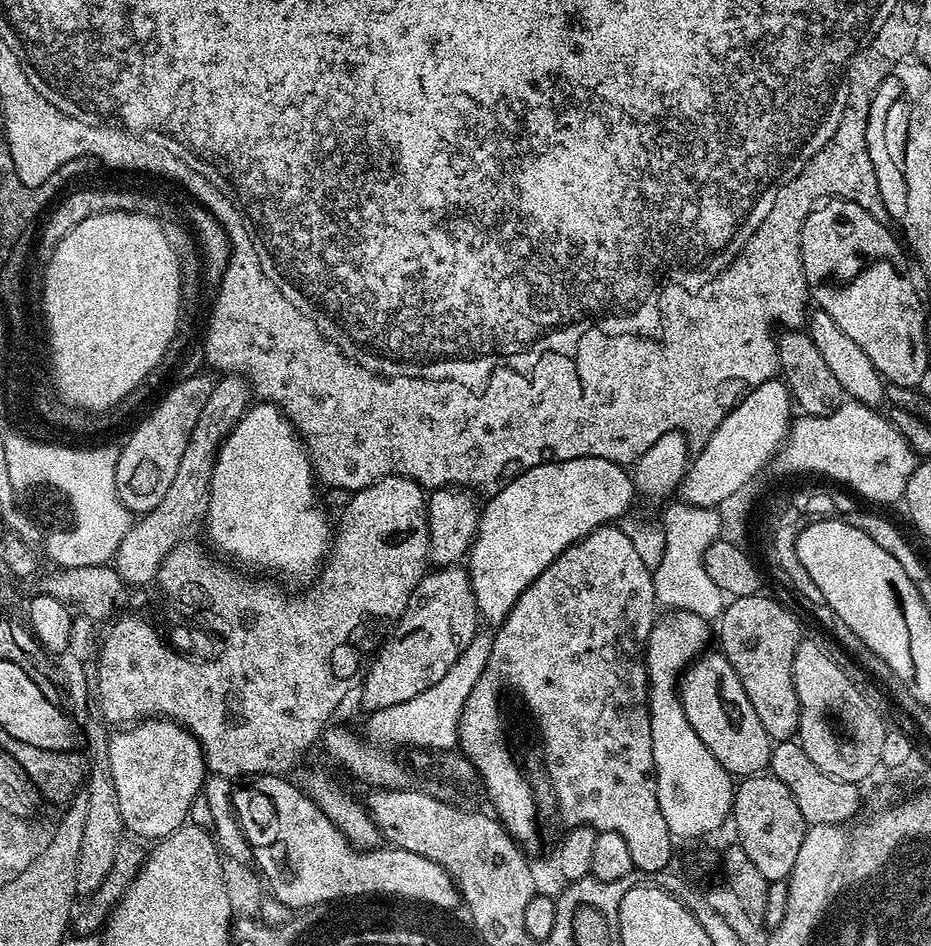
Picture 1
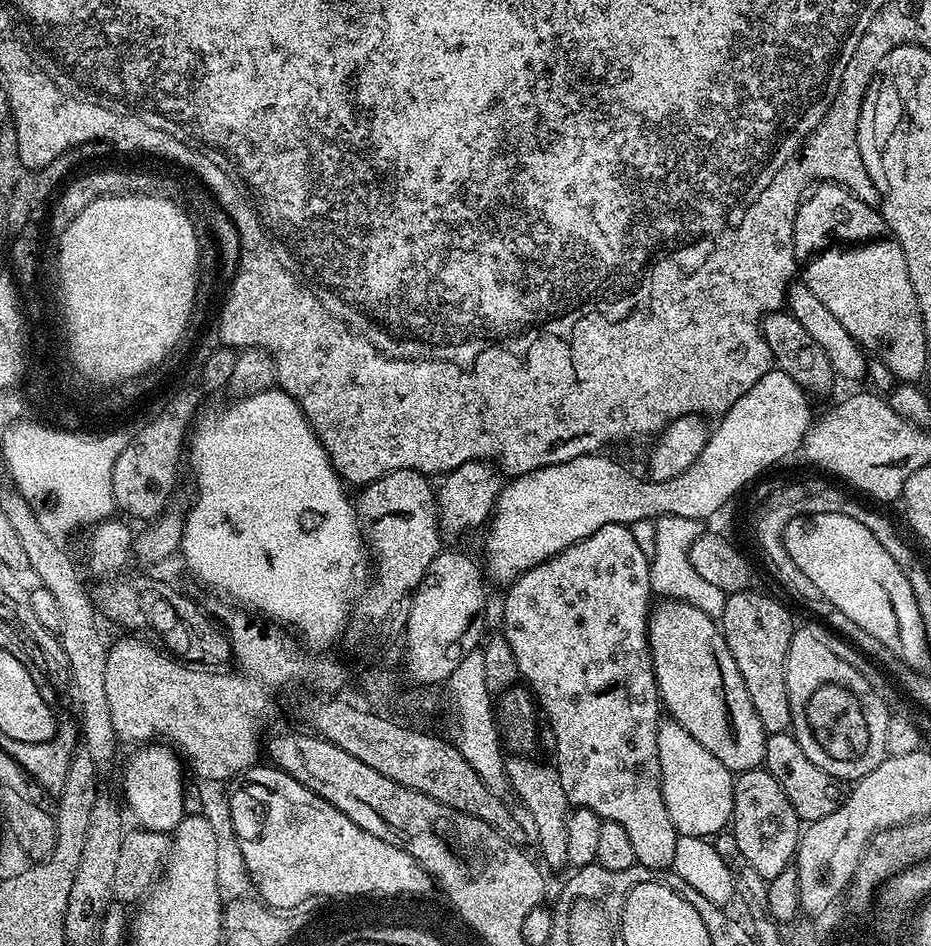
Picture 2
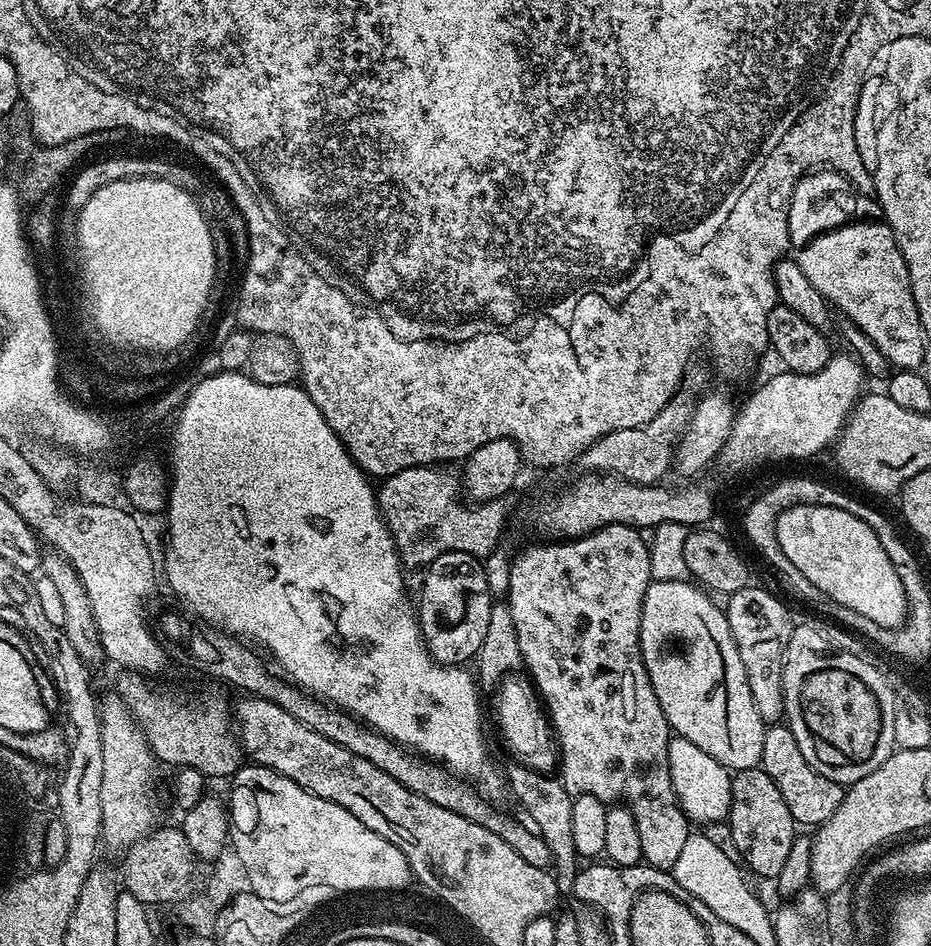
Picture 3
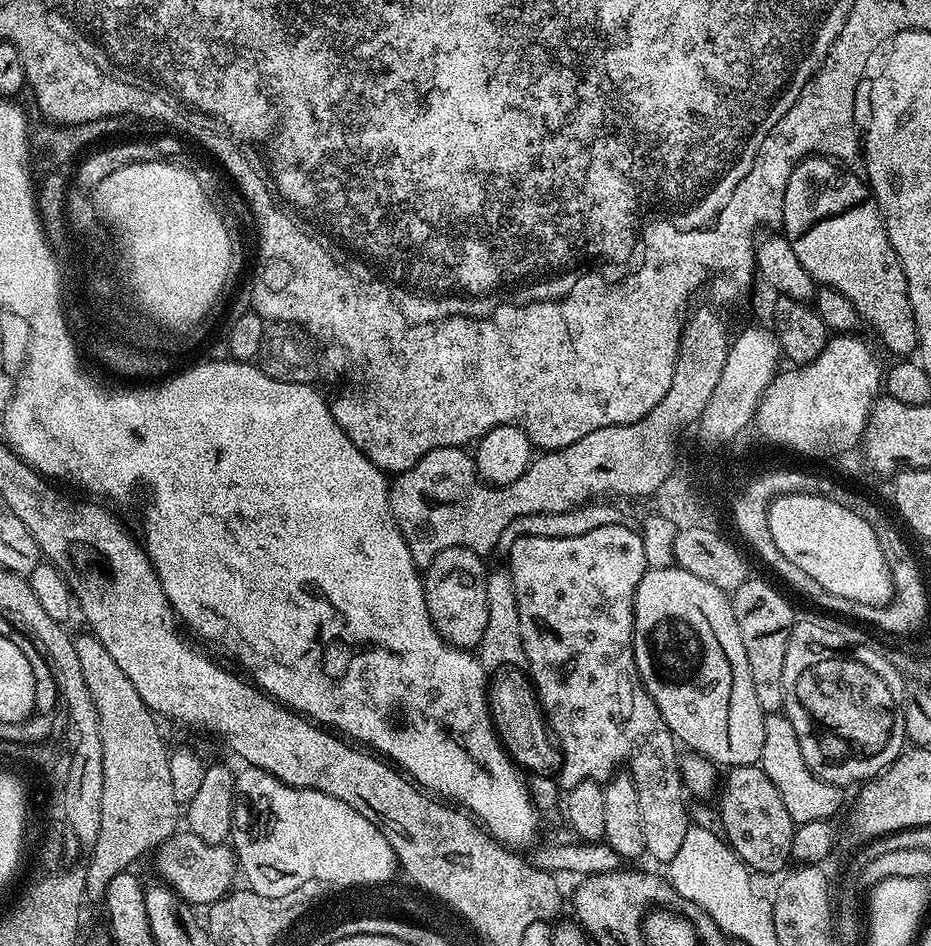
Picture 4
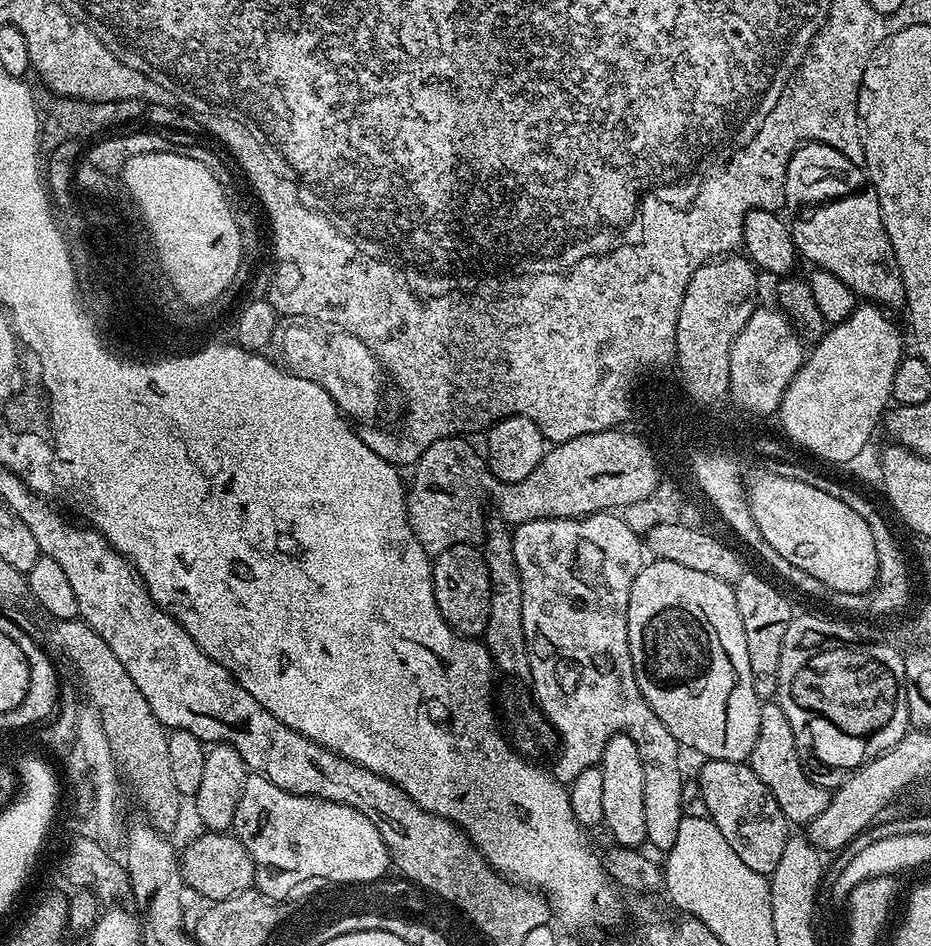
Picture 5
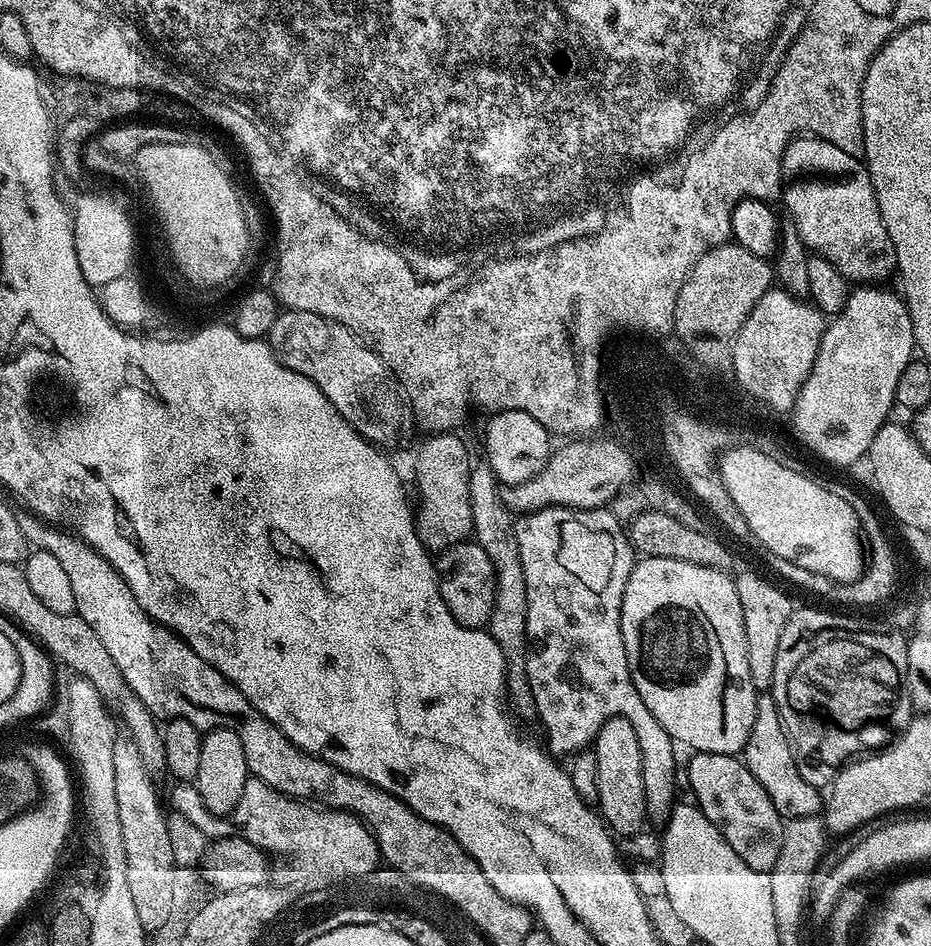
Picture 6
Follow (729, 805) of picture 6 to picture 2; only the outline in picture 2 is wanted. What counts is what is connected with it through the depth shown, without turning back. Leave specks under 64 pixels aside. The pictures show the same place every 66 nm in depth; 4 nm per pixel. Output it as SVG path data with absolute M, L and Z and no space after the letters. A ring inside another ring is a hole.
M763 767L751 768L749 772L741 772L735 777L732 785L732 822L730 831L737 839L738 848L743 857L757 870L766 881L778 878L782 870L786 870L795 861L796 848L800 845L802 822L798 814L794 814L794 806L790 806L790 798L782 794L782 786L774 782L774 778Z

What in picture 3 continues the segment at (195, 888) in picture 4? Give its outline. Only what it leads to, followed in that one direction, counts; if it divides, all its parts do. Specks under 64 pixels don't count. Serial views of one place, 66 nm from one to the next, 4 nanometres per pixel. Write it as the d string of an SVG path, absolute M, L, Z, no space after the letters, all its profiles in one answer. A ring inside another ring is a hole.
M157 827L148 835L129 846L123 853L124 865L120 872L124 875L123 891L129 892L145 906L170 904L189 899L196 888L196 863L198 857L190 850L184 837L183 827Z

